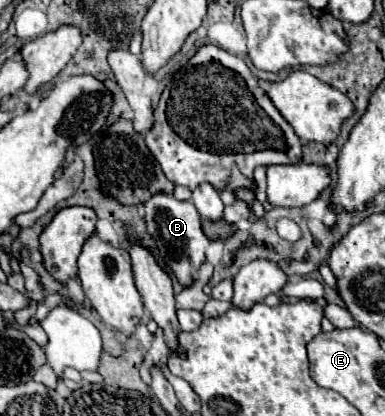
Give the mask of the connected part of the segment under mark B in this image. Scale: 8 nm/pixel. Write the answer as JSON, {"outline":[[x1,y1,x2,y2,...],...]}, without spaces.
{"outline":[[156,193,156,197,150,197,144,207,148,233,156,241,154,253,158,263,166,271,172,271,184,287,190,287,194,281,192,273,198,271,198,267,204,263,204,253,210,243,210,239,204,235,200,227,200,215,196,213,196,207,192,205,192,201,178,201,174,195,168,193]]}

